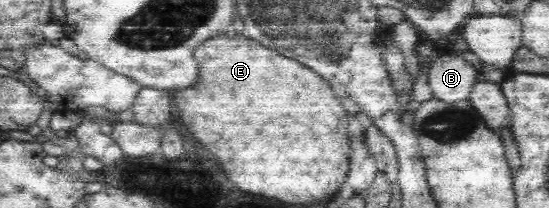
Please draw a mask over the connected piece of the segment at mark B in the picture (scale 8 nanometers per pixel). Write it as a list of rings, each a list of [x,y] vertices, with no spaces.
[[[451,53],[430,63],[428,84],[434,98],[446,104],[469,98],[478,82],[479,70],[462,59],[462,56]]]

